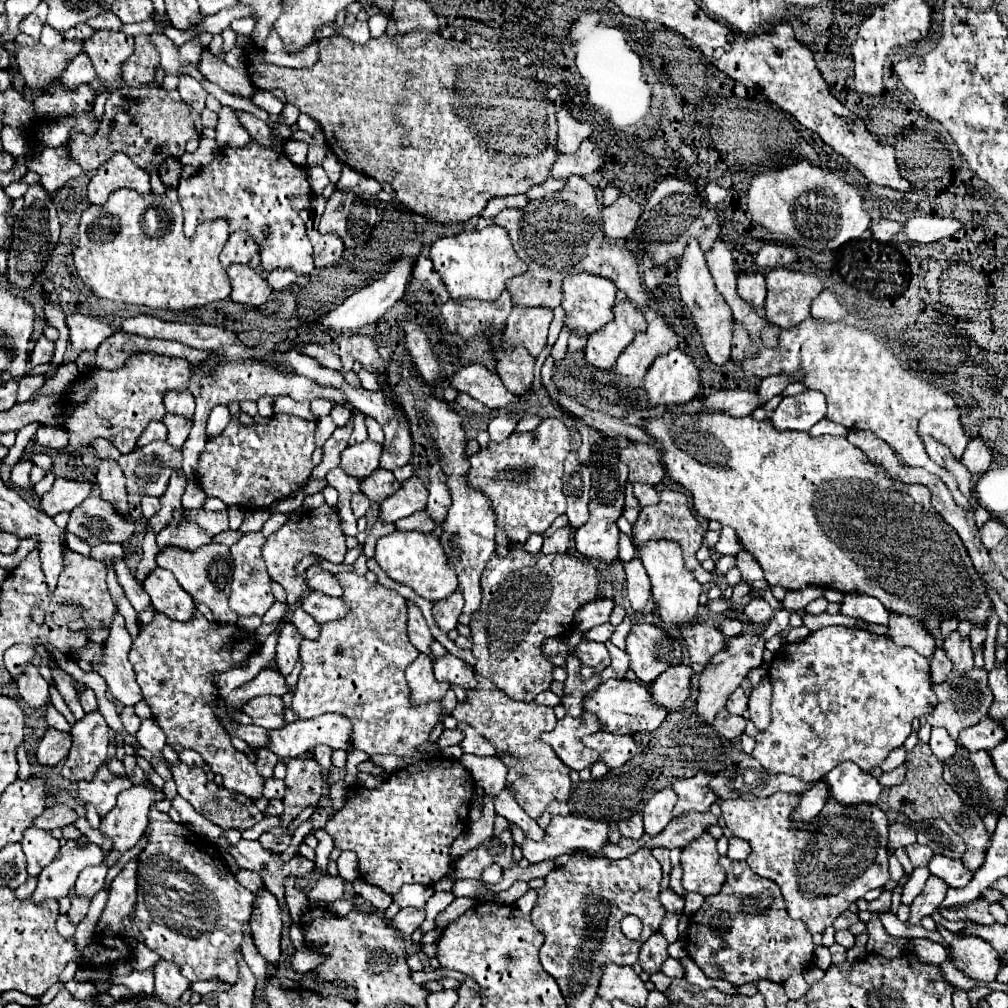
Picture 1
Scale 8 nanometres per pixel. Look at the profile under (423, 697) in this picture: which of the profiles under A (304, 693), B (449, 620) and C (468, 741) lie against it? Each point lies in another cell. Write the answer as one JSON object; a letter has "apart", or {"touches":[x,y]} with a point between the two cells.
{"A":{"touches":[409,689]},"B":"apart","C":"apart"}

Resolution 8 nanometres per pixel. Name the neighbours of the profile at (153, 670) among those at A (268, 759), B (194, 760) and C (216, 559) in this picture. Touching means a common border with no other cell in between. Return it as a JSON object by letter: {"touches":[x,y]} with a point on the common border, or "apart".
{"A":{"touches":[258,772]},"B":{"touches":[195,751]},"C":{"touches":[226,624]}}

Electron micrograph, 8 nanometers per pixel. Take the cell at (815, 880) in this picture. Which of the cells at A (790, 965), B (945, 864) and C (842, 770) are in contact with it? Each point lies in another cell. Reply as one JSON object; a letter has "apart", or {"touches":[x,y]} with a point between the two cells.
{"A":{"touches":[782,896]},"B":"apart","C":{"touches":[849,804]}}

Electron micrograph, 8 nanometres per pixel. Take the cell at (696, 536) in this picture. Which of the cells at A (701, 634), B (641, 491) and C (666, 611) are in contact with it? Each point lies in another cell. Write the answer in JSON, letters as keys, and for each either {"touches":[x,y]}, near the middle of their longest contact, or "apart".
{"A":"apart","B":{"touches":[653,504]},"C":{"touches":[681,556]}}

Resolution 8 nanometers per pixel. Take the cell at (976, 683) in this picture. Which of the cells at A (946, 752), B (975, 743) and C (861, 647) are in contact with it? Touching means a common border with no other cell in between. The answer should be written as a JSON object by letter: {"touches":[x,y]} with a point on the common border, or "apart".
{"A":{"touches":[946,731]},"B":{"touches":[971,725]},"C":{"touches":[937,701]}}

